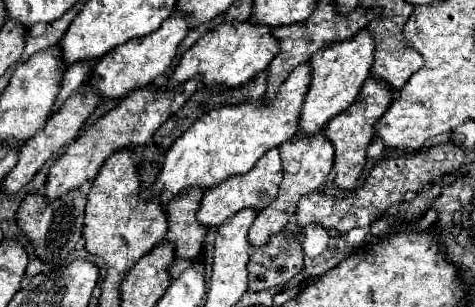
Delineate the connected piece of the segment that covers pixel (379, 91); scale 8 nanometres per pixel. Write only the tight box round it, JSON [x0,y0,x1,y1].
[323,78,393,192]

